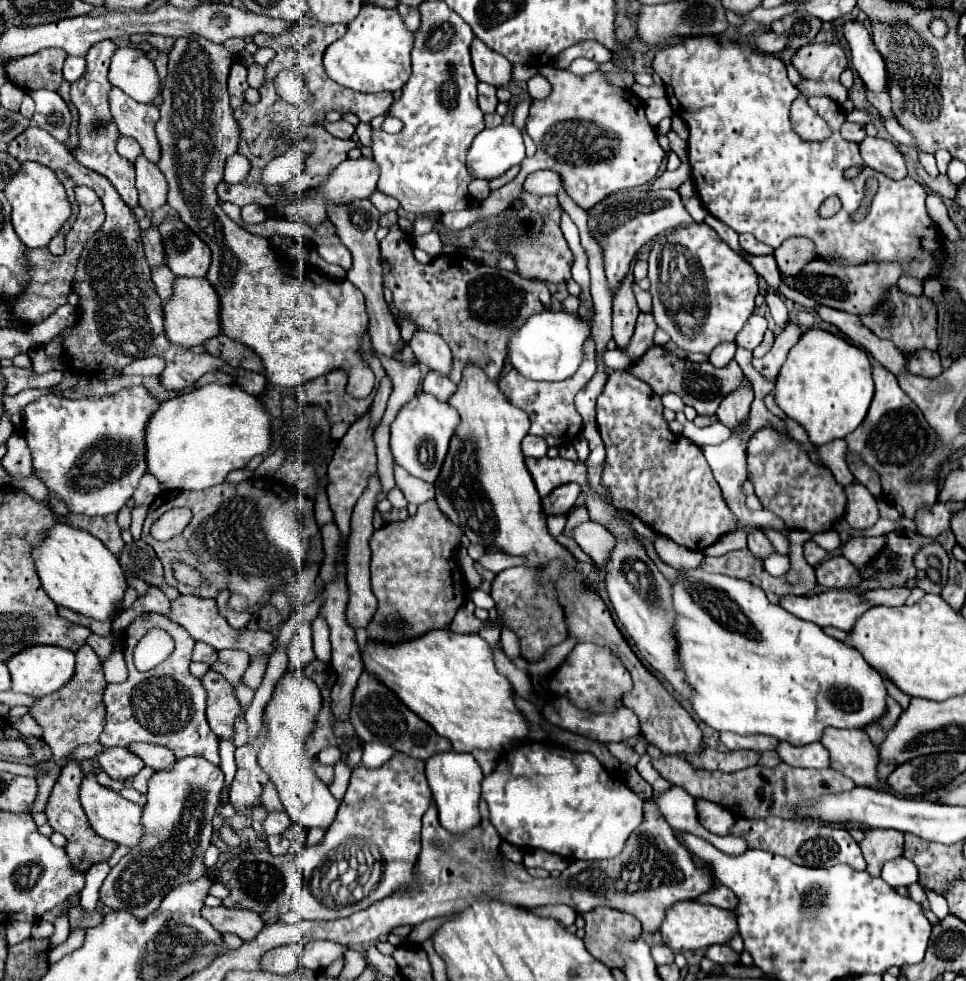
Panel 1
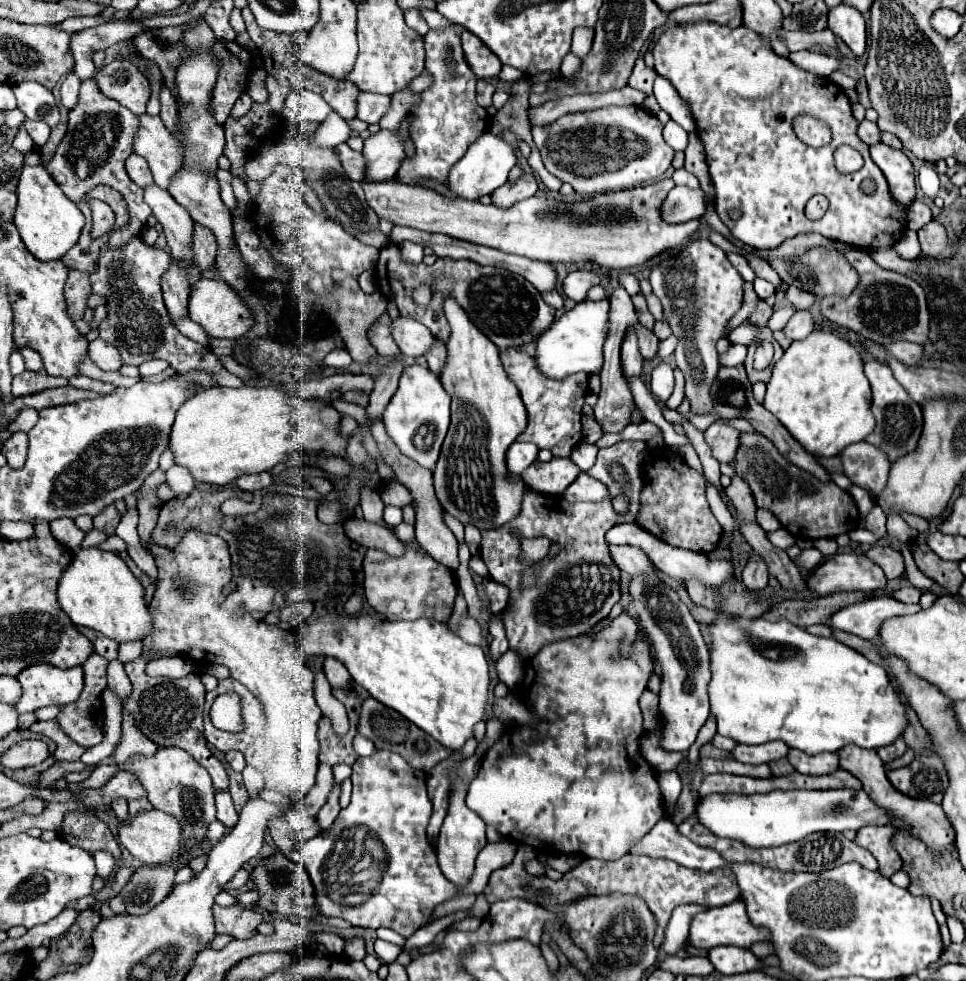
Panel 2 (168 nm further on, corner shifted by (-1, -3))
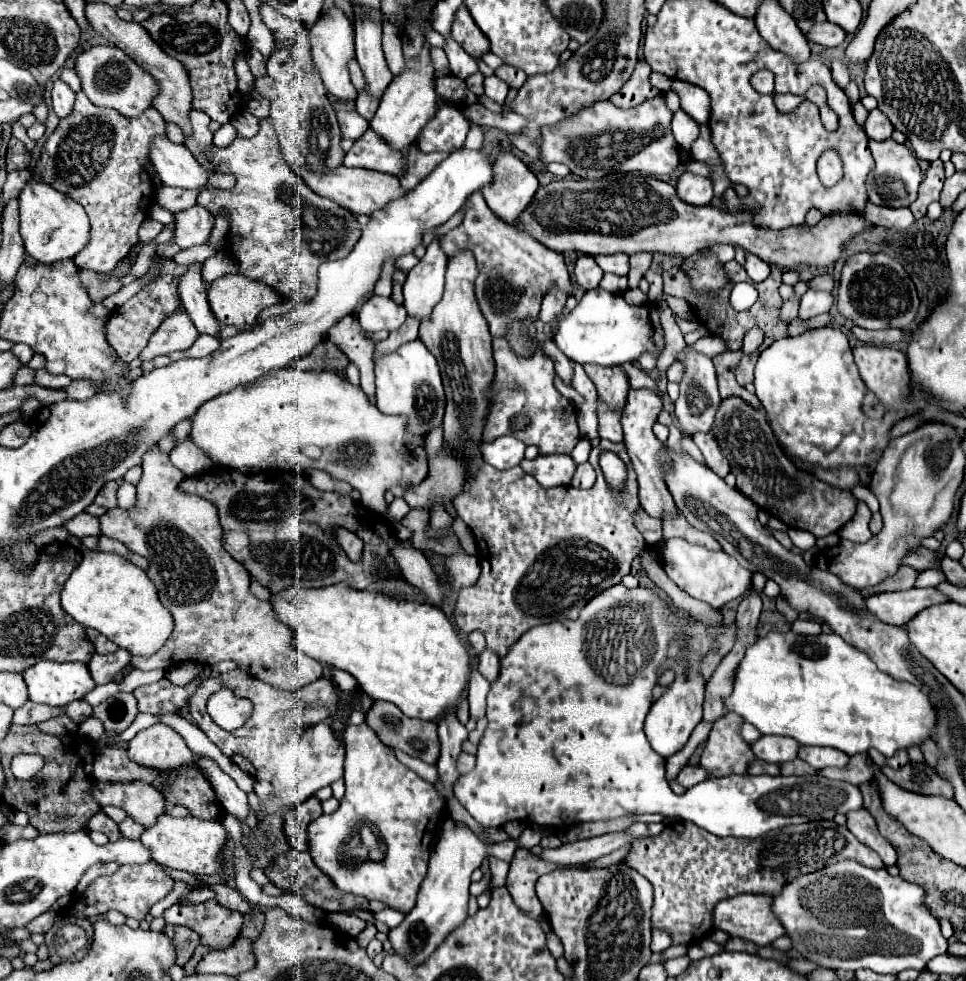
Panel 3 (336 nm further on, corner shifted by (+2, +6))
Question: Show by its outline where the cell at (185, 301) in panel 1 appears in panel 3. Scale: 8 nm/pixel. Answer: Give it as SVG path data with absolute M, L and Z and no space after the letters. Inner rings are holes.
M242 274L220 276L208 288L210 310L216 316L216 320L220 324L226 324L226 326L228 324L232 324L236 328L240 328L240 326L252 326L254 320L256 320L256 316L264 308L268 308L268 306L272 306L276 302L280 302L280 296L270 286L266 286L264 282L258 282L258 280L250 280L250 278L242 276Z

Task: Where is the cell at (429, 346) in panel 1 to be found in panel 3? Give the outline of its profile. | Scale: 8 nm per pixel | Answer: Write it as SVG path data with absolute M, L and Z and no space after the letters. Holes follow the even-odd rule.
M370 296L370 300L362 306L358 320L366 332L376 332L376 330L394 332L406 322L406 316L408 316L406 308L398 306L392 298Z

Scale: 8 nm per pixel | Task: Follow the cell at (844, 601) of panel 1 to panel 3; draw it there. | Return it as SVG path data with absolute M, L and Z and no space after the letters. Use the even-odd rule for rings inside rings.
M912 588L906 592L884 592L866 598L866 610L884 624L904 626L920 610L946 602L948 598L934 588Z

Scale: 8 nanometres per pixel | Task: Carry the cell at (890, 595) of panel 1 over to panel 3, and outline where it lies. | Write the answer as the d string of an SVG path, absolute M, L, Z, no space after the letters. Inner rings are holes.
M924 570L918 574L918 580L916 580L916 588L928 588L928 586L938 586L940 582L944 582L946 578L942 576L940 570Z

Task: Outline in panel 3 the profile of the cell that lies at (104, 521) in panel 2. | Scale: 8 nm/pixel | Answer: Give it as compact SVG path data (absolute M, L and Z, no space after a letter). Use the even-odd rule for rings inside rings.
M110 482L110 484L104 484L104 488L98 492L96 496L96 504L106 508L106 510L112 510L116 508L116 490L118 490L118 484L116 482Z

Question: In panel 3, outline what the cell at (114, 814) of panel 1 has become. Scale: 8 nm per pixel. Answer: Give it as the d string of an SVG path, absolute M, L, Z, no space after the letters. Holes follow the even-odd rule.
M162 812L156 818L156 824L144 830L144 834L140 836L140 842L150 850L154 862L176 870L186 870L196 876L210 876L224 870L220 850L226 844L226 840L228 834L218 820L200 820L194 816L176 818L166 812Z

